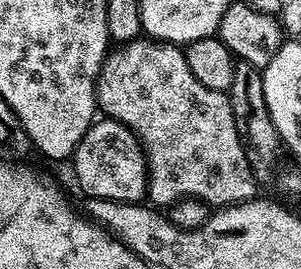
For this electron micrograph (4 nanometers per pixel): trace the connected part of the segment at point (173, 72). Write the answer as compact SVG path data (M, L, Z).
M137 39L113 48L96 76L96 103L105 118L121 121L140 140L144 156L148 158L146 197L153 206L169 207L180 198L196 198L209 207L223 207L251 201L257 196L258 182L246 159L228 94L210 91L210 87L194 79L181 46L169 45L166 41Z

